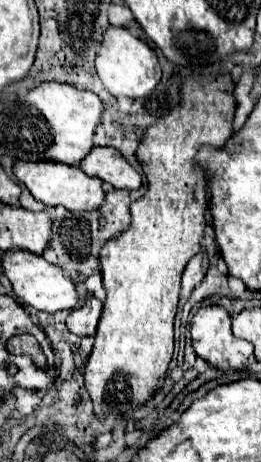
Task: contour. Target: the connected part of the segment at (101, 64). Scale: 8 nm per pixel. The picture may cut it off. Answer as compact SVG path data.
M108 27L102 41L102 51L96 57L96 71L104 87L114 97L122 95L128 99L148 97L160 83L160 75L162 75L154 49L150 49L144 41L132 37L130 31L124 27Z

